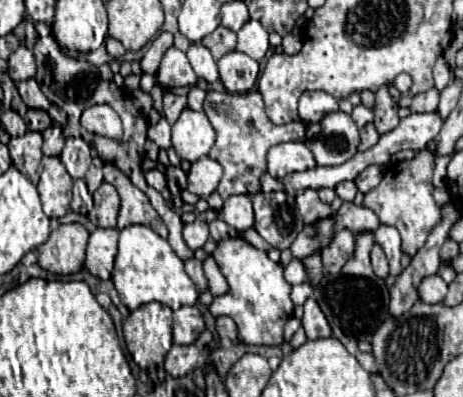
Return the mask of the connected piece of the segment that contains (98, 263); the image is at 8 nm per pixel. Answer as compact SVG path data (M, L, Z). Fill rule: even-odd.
M96 228L88 240L84 268L100 280L110 280L116 252L118 252L118 230Z

